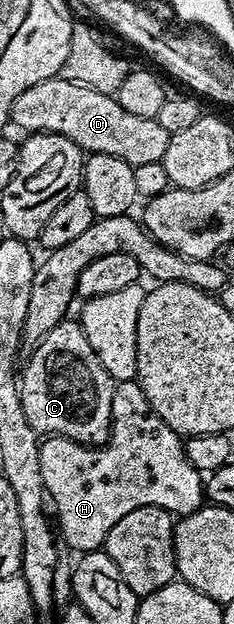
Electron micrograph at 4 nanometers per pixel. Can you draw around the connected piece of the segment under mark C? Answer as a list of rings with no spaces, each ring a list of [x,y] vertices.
[[[64,320],[41,340],[36,350],[30,351],[27,367],[22,367],[18,379],[21,408],[25,412],[25,420],[33,424],[35,433],[40,436],[58,436],[72,438],[74,442],[82,442],[84,446],[101,446],[111,434],[111,413],[113,412],[113,392],[115,379],[105,372],[101,360],[97,360],[97,352],[89,344],[82,326],[75,320]]]

